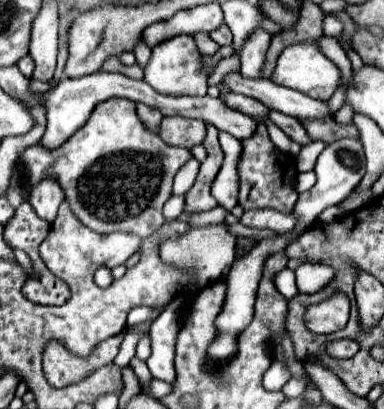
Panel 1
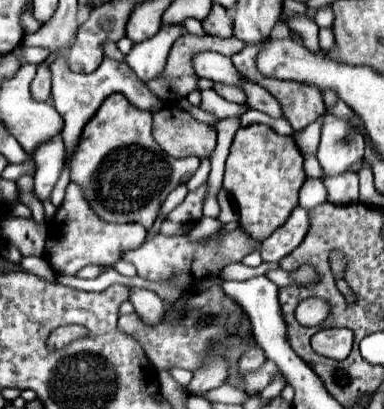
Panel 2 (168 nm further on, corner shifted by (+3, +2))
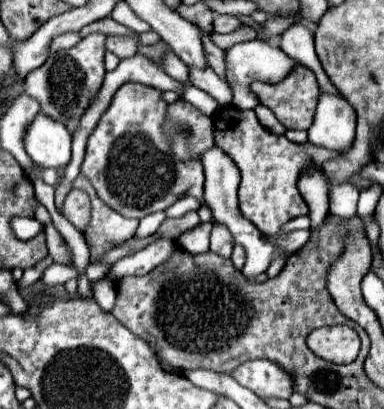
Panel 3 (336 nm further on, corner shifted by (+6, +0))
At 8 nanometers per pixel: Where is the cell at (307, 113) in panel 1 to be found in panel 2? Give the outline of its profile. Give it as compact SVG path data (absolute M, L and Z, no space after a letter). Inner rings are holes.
M197 52L193 56L193 68L195 74L201 78L209 78L213 82L223 82L223 84L241 84L241 76L235 66L231 66L231 58L221 56L217 52Z

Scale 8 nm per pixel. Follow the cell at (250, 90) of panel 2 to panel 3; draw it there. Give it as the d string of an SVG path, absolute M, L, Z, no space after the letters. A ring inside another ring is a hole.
M202 32L202 36L204 36L204 50L208 50L208 62L210 62L212 70L214 70L222 80L228 80L228 78L226 78L226 54L224 54L224 50L220 50L218 46L214 46L214 44L210 42L210 38L208 38L206 32Z

